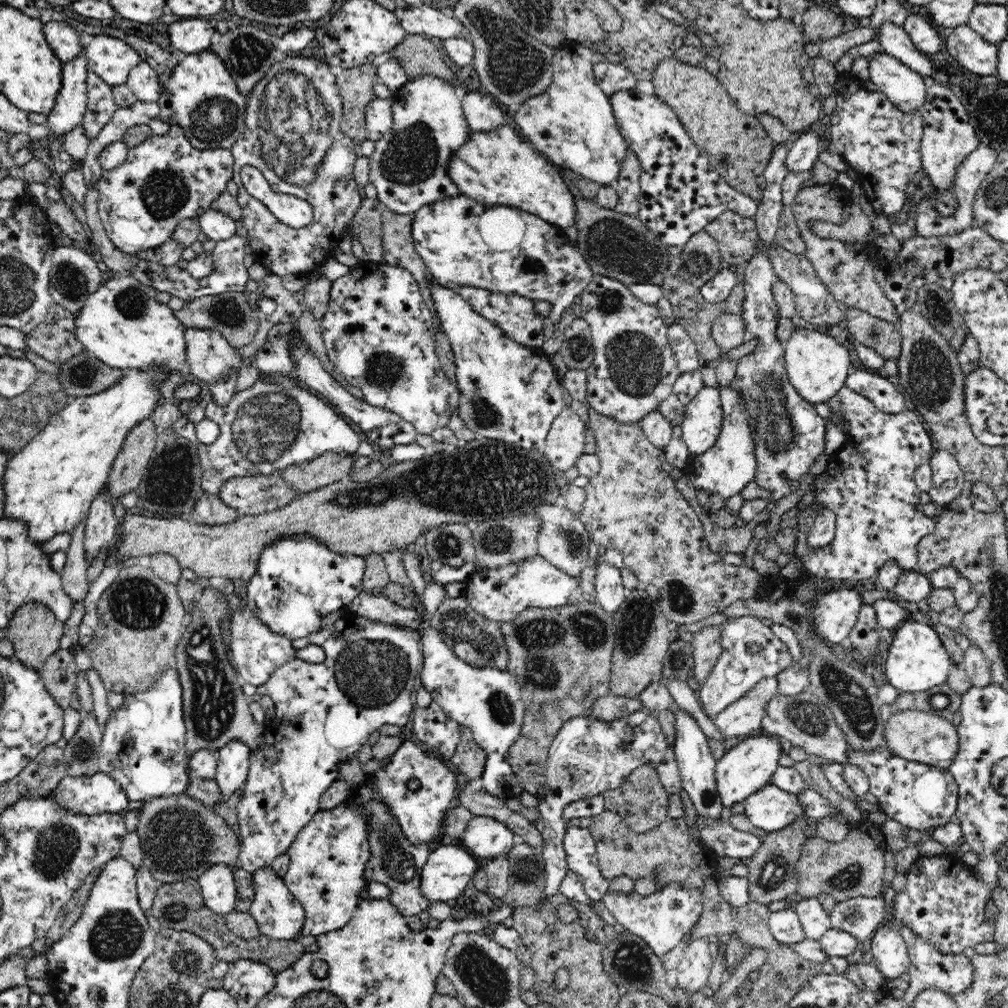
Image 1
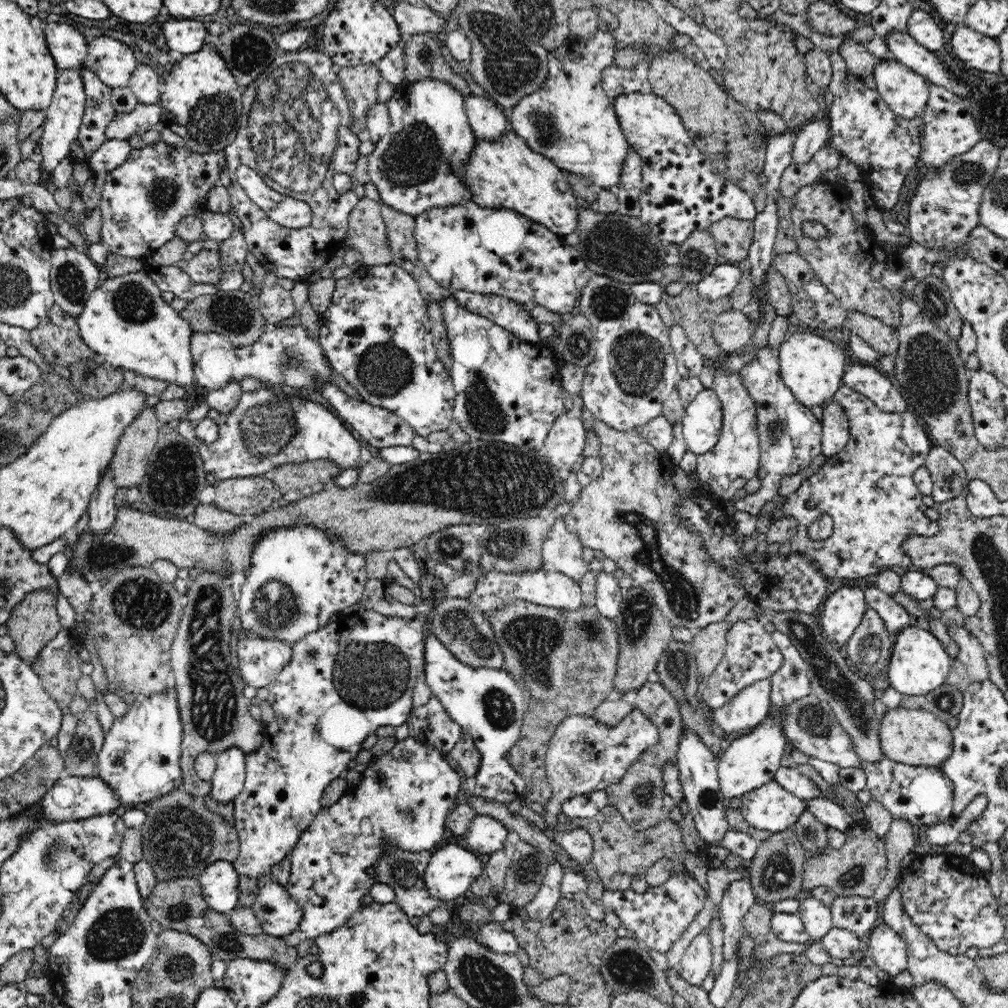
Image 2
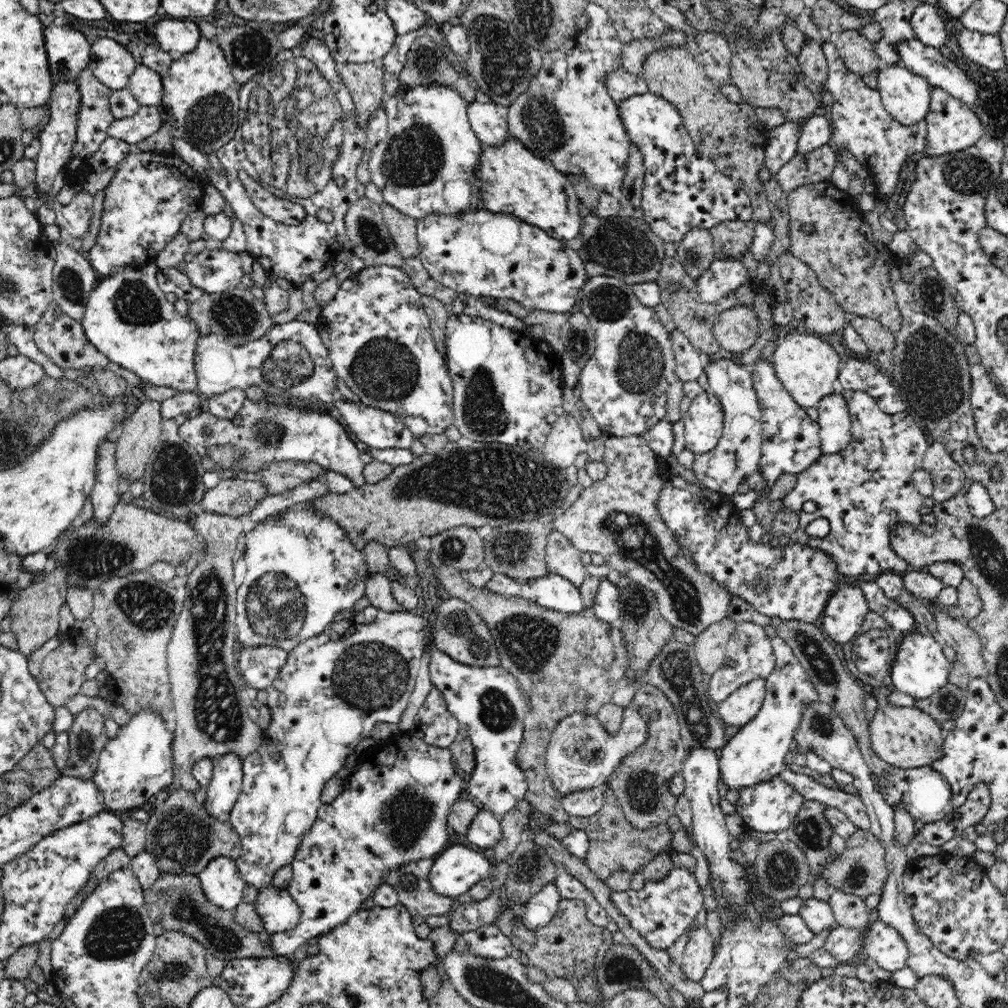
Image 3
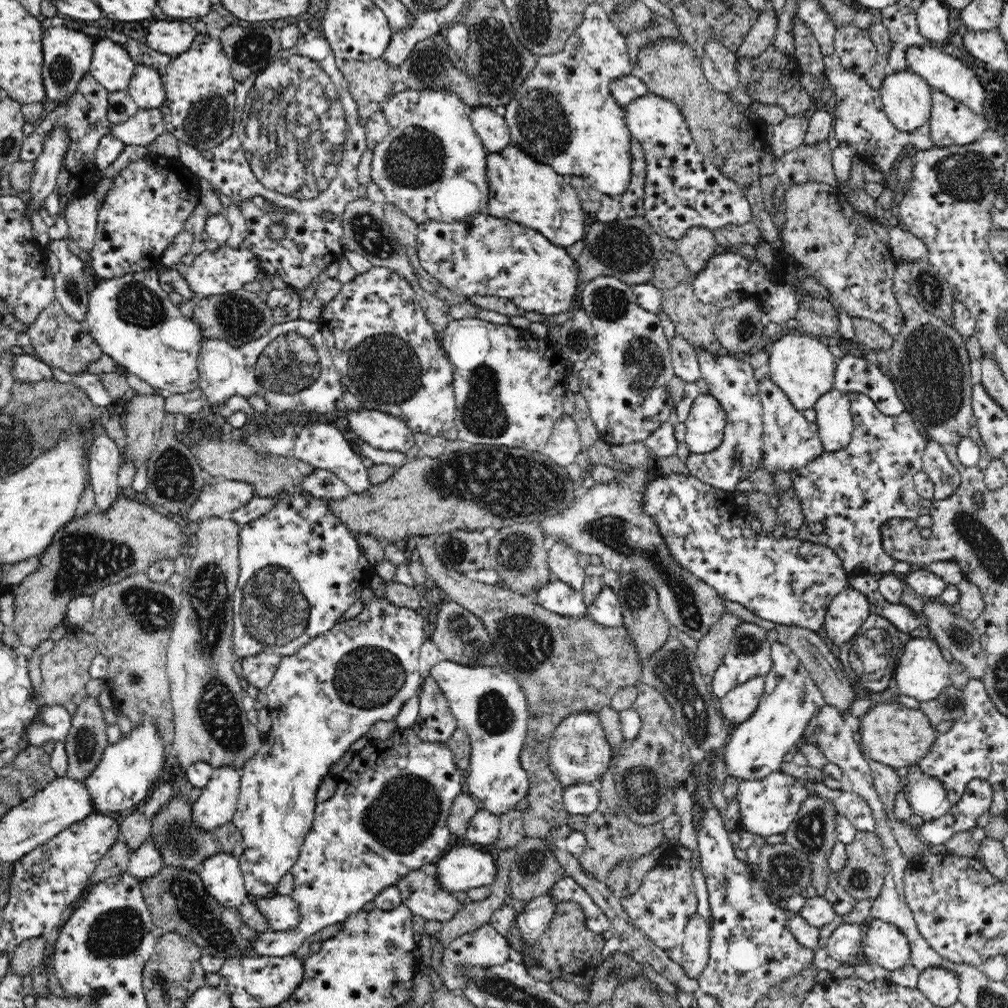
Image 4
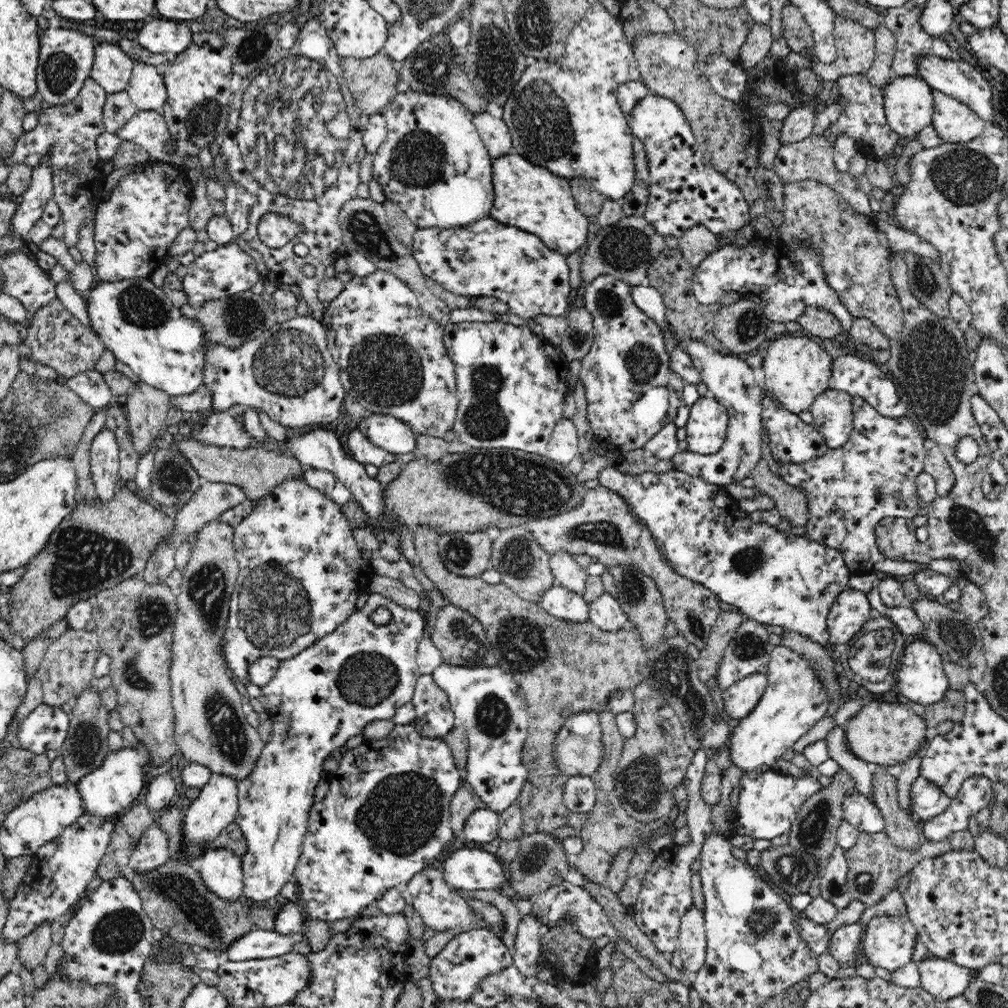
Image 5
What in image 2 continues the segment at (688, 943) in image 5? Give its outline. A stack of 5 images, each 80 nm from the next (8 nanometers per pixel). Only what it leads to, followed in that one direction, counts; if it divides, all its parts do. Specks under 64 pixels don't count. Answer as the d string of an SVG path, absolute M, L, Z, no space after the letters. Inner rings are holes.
M707 933L698 934L686 948L677 971L691 985L701 986L712 968L712 944Z

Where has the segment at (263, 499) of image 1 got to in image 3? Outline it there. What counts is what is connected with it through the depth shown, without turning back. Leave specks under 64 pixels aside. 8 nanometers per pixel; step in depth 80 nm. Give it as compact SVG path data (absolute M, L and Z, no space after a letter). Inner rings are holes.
M253 477L221 478L216 487L204 492L198 512L223 514L232 518L242 517L266 495L264 485Z

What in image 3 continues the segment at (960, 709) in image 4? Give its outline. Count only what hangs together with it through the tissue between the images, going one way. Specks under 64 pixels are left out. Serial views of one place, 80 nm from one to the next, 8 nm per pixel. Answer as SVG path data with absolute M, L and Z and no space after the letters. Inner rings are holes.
M948 683L925 699L915 699L915 707L929 714L938 723L956 720L964 710L966 693L956 684Z

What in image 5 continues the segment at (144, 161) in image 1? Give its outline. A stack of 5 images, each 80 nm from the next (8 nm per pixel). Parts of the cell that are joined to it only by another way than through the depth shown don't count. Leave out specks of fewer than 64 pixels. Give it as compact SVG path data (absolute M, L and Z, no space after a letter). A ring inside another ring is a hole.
M152 161L121 179L108 200L99 201L94 214L94 244L97 250L94 271L98 281L150 277L164 262L174 239L190 224L193 187L188 182L184 167Z

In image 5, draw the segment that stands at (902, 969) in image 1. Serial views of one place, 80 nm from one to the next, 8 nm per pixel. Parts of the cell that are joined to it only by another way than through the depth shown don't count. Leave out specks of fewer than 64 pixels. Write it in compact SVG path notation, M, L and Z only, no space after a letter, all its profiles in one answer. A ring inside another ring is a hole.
M876 915L862 936L863 953L874 967L894 971L913 960L918 930L908 915Z

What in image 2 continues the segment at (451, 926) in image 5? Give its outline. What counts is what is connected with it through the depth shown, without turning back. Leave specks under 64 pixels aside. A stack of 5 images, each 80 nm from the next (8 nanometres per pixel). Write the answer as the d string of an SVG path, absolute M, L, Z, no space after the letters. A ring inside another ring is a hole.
M392 849L386 856L380 860L378 868L370 870L376 883L390 886L396 894L396 903L408 916L423 917L435 909L444 909L444 901L436 899L430 895L426 889L424 876L426 868L431 860L431 854L428 851L412 853L402 849Z

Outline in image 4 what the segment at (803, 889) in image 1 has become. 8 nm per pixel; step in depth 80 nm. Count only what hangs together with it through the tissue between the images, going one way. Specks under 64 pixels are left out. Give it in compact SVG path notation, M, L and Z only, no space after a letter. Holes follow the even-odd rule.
M857 831L855 839L845 845L847 862L840 874L840 885L857 902L874 902L880 896L888 876L888 859L884 848L875 832L864 831Z

